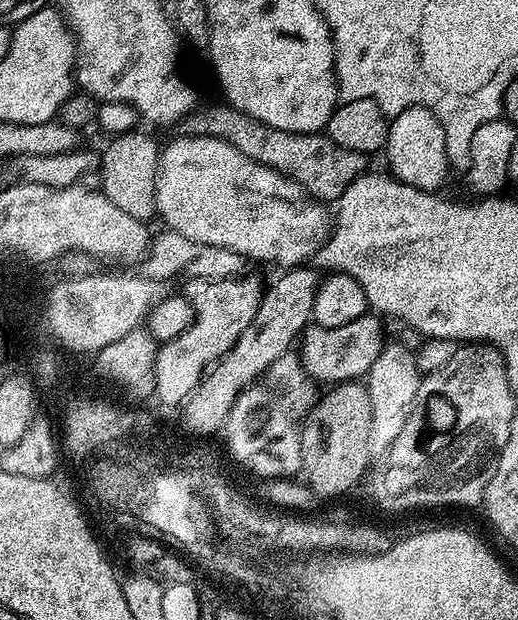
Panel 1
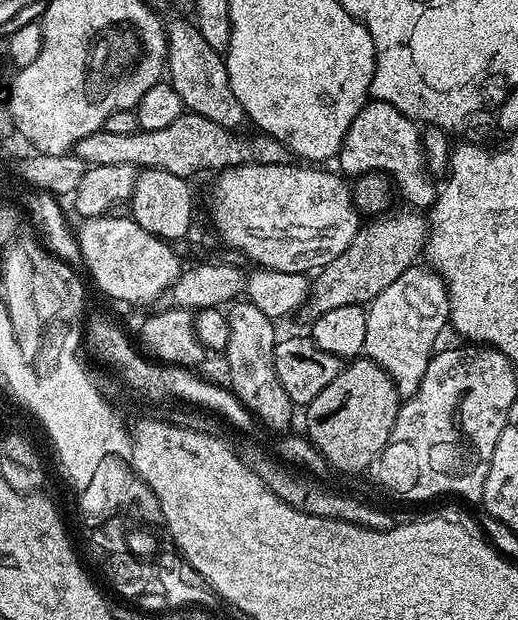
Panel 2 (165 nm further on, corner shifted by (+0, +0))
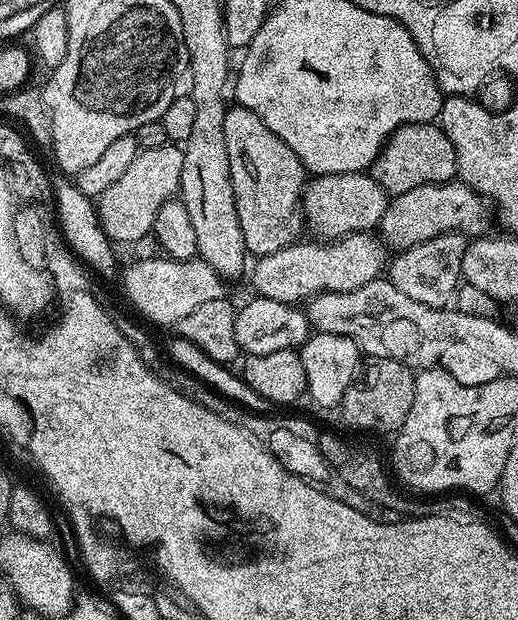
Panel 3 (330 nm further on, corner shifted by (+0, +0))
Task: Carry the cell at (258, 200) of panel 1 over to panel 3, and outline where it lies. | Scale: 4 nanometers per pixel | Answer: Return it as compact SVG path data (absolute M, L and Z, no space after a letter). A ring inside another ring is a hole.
M367 171L316 176L307 181L302 197L307 231L309 233L312 231L316 235L313 237L319 238L324 242L340 240L343 236L349 236L355 232L372 232L379 225L382 214L386 214L389 199L388 193L382 190L382 186L378 186L376 179Z

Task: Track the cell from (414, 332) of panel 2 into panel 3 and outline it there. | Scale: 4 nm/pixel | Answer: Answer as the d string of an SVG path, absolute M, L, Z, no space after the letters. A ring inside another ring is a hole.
M443 232L438 238L430 238L430 242L397 251L386 269L386 278L398 286L402 294L414 298L414 302L422 302L431 308L447 308L453 303L456 287L461 287L462 258L469 243L469 237L463 232Z

